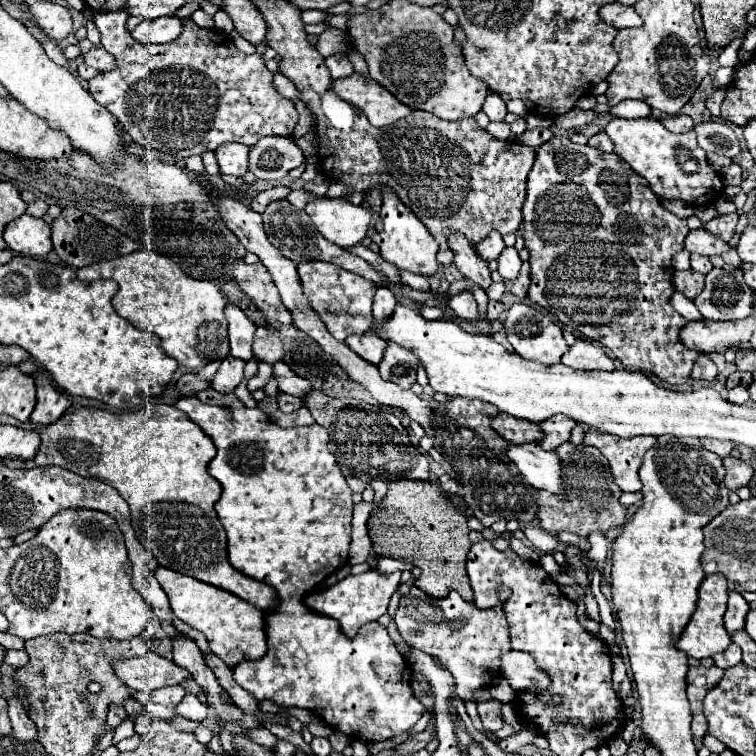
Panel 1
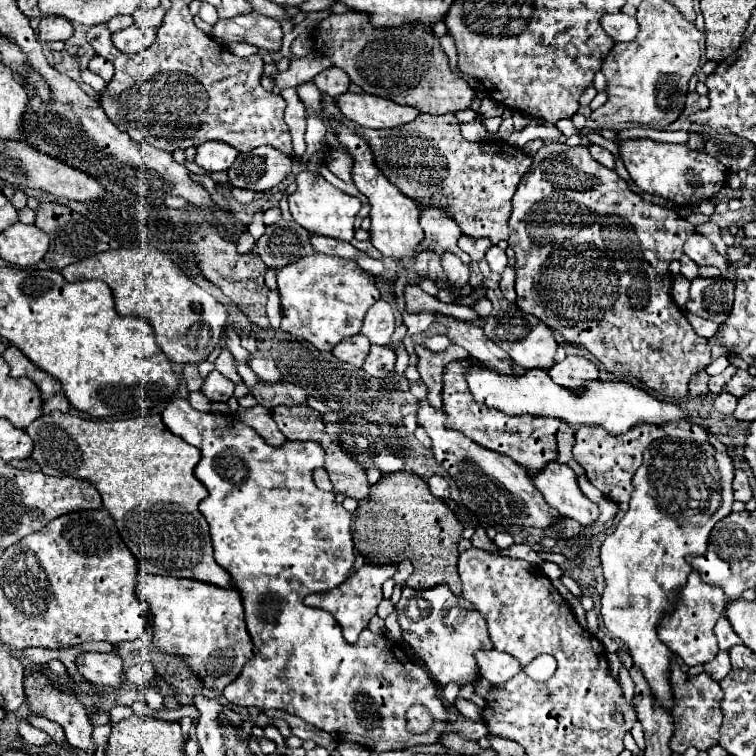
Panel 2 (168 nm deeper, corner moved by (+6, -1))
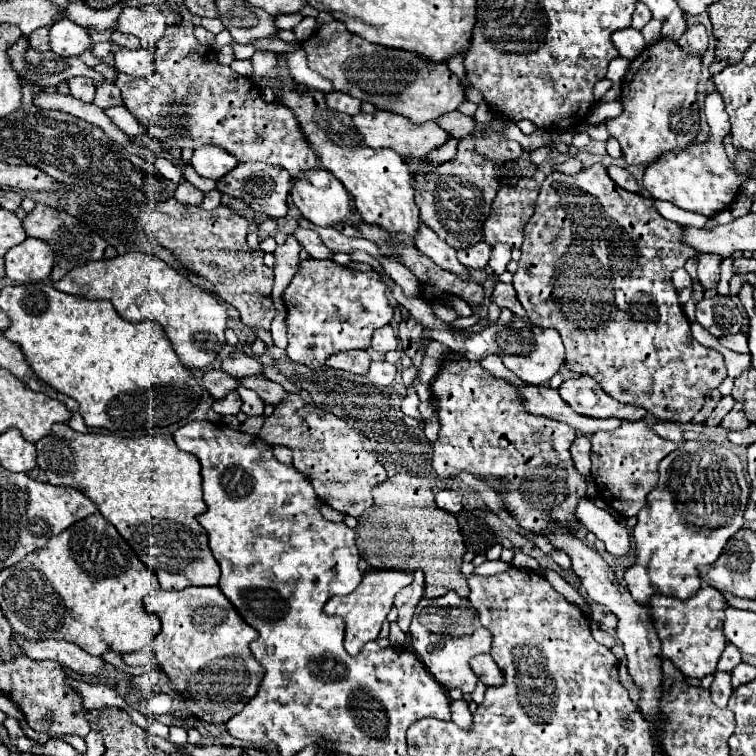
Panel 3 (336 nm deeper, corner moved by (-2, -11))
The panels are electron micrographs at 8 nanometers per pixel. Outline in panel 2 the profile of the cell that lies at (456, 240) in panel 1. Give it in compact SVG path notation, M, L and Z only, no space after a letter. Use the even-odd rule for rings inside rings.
M427 209L421 213L421 227L425 231L425 239L421 241L417 251L429 247L431 251L435 251L437 257L443 257L443 253L455 253L467 267L471 265L471 257L467 257L457 247L461 229L455 225L455 221L451 217L447 217L439 209Z

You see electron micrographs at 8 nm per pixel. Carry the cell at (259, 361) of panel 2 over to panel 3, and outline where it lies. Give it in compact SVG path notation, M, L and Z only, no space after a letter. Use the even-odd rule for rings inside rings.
M233 349L223 361L221 361L221 371L225 371L227 375L241 379L241 377L249 377L249 375L261 375L261 361L245 355L243 351Z

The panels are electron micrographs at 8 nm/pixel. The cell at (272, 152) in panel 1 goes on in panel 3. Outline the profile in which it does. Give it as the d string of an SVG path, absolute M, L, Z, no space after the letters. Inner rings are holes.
M239 163L233 171L223 175L223 179L219 179L219 183L217 183L217 191L225 193L229 197L237 197L253 211L265 213L275 219L285 217L289 211L289 207L287 207L289 189L291 189L291 175L285 169L273 167L267 163Z

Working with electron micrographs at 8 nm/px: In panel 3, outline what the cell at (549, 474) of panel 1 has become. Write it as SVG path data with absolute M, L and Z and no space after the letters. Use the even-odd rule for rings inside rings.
M581 499L579 507L577 507L577 519L579 523L597 535L597 539L601 539L607 547L607 551L615 557L625 557L631 551L631 537L629 537L629 529L621 523L615 521L615 517L605 511L599 509L591 499Z

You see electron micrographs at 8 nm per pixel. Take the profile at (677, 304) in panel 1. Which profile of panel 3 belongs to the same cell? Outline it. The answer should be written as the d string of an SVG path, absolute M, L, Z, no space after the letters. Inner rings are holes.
M735 333L731 337L725 337L725 339L719 339L719 343L735 353L749 353L749 345L747 345L747 335L743 333Z

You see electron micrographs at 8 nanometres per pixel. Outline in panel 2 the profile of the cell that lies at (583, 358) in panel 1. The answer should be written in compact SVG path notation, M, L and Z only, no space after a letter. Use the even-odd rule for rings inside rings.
M567 355L549 369L551 379L563 387L581 387L589 379L599 377L599 369L583 355Z

